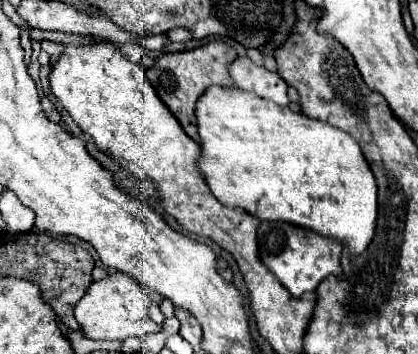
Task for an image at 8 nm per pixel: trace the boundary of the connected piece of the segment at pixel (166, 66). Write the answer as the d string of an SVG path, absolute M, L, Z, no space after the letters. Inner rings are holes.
M211 41L191 51L179 51L179 53L165 53L155 59L155 65L151 69L145 69L147 81L155 87L161 101L171 109L171 113L181 123L183 131L199 143L197 137L197 123L195 123L195 103L201 97L201 93L211 85L221 87L233 87L233 79L229 77L229 63L237 57L235 49L229 47L223 41Z

